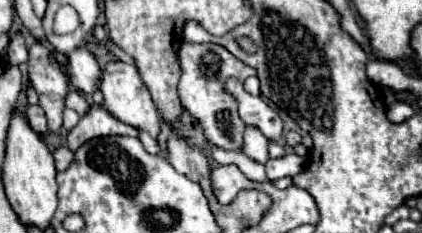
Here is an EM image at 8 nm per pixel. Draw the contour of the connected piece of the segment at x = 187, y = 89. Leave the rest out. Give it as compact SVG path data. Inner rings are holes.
M185 42L179 50L179 62L181 62L181 80L179 80L179 96L181 102L189 102L189 106L195 106L195 120L199 126L203 126L205 138L223 148L223 150L235 150L239 152L243 148L243 130L245 122L237 114L237 102L231 98L231 94L225 92L227 78L245 80L249 76L255 76L257 72L237 60L231 52L223 50L223 46L217 44L189 44Z

